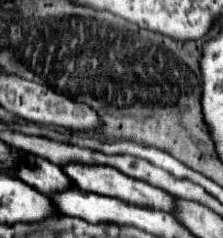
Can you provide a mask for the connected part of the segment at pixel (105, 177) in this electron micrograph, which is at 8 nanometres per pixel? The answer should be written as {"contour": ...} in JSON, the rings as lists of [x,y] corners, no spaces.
{"contour":[[[67,163],[63,165],[63,173],[71,179],[71,183],[83,191],[89,193],[99,193],[99,195],[107,195],[107,197],[115,197],[115,199],[123,199],[127,203],[135,203],[135,205],[143,205],[143,207],[151,207],[151,209],[161,209],[161,211],[171,211],[173,209],[173,197],[169,193],[165,193],[163,189],[157,189],[145,181],[133,179],[123,175],[121,171],[107,167],[107,165],[83,165],[83,163]]]}

